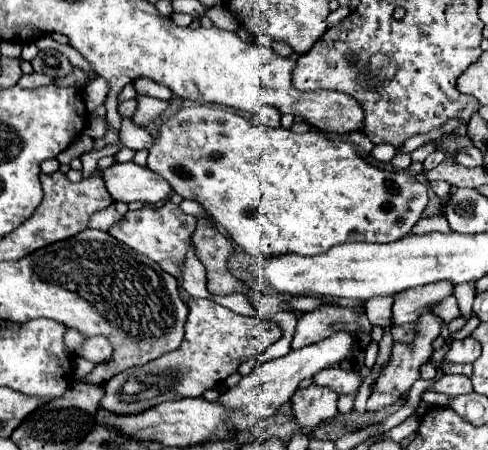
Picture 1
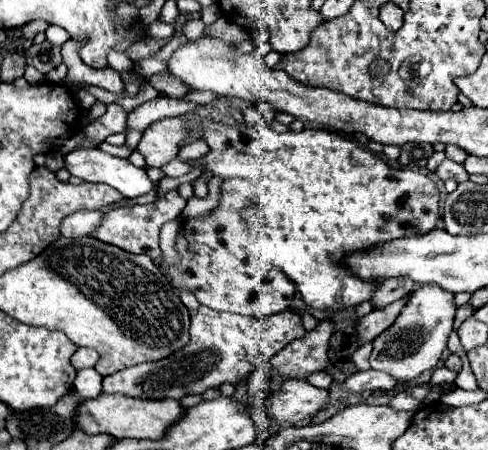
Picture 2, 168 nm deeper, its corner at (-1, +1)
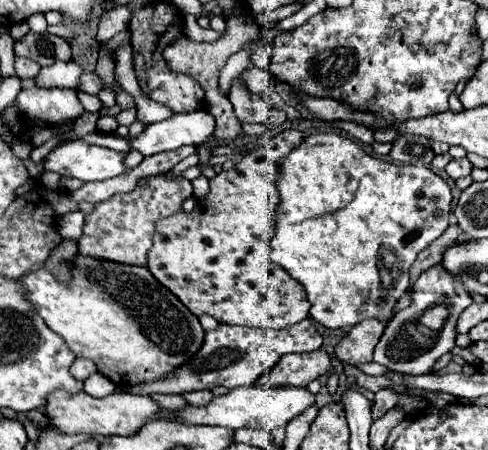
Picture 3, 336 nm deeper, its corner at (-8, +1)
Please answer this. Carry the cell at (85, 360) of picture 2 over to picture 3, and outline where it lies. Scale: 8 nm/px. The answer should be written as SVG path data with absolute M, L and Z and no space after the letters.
M76 359L76 361L72 363L72 367L70 367L70 375L72 375L74 379L78 379L78 381L88 379L88 377L94 375L96 371L98 371L96 365L92 365L92 361L88 361L88 359Z

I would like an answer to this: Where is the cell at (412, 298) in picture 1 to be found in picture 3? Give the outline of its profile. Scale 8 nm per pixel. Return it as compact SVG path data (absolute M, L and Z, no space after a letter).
M368 319L362 321L360 325L354 325L348 335L336 345L334 349L334 359L338 359L340 363L358 367L364 363L372 361L372 351L384 331L386 323L384 321L376 321L376 319Z

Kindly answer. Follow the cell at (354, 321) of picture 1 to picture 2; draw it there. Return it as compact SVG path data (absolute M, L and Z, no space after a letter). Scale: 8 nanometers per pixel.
M331 319L319 321L319 325L305 333L305 337L291 341L281 353L271 359L271 371L279 371L283 377L305 379L315 371L323 371L329 363L327 349L335 331Z

